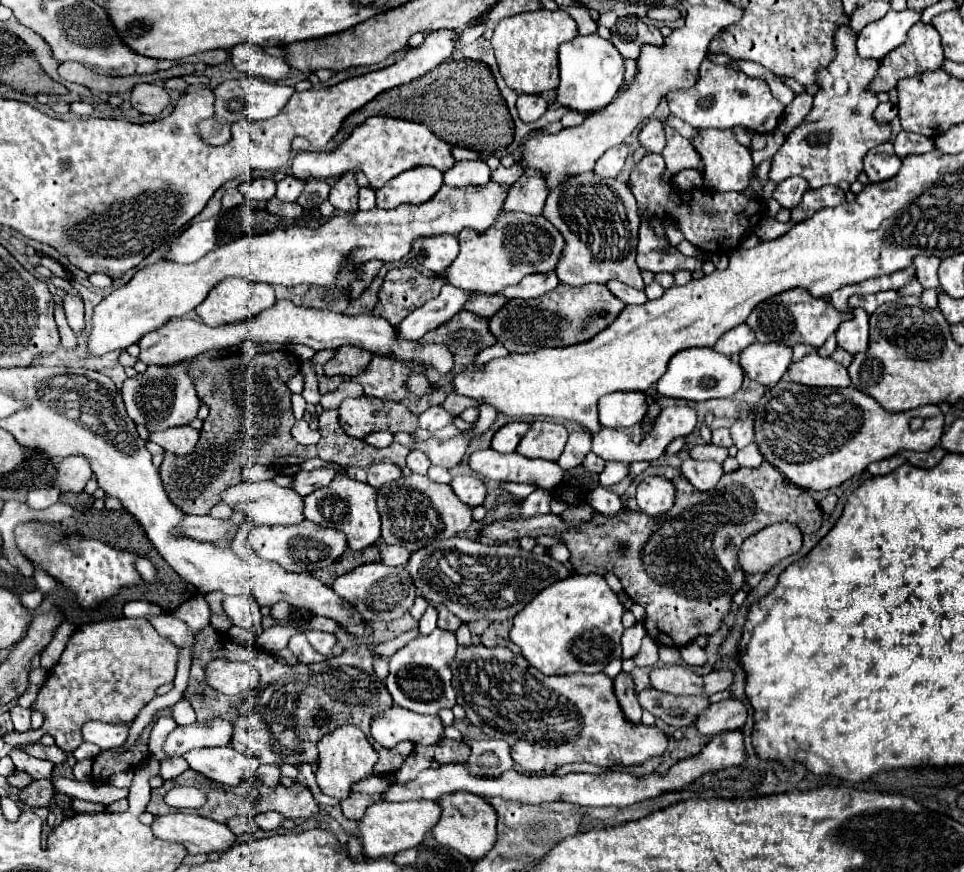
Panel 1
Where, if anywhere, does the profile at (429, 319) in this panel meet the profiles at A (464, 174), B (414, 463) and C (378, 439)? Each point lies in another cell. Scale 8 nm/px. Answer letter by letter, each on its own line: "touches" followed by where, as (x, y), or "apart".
A: apart
B: apart
C: apart

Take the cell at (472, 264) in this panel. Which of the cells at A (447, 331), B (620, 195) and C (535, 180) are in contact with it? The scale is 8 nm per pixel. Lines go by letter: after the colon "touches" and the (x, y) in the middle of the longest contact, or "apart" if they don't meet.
A: apart
B: touches (559, 233)
C: touches (522, 212)

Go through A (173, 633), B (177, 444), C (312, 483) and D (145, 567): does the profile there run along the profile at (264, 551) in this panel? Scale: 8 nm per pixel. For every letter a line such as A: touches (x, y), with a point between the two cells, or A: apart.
A: apart
B: apart
C: apart
D: apart

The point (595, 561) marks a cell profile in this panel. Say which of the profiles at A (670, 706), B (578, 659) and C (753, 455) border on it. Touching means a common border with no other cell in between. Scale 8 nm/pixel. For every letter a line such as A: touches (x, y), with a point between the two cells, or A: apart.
A: apart
B: touches (590, 573)
C: touches (752, 467)

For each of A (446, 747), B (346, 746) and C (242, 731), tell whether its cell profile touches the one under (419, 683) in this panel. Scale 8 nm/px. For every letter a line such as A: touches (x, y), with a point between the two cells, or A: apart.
A: apart
B: apart
C: touches (388, 692)

